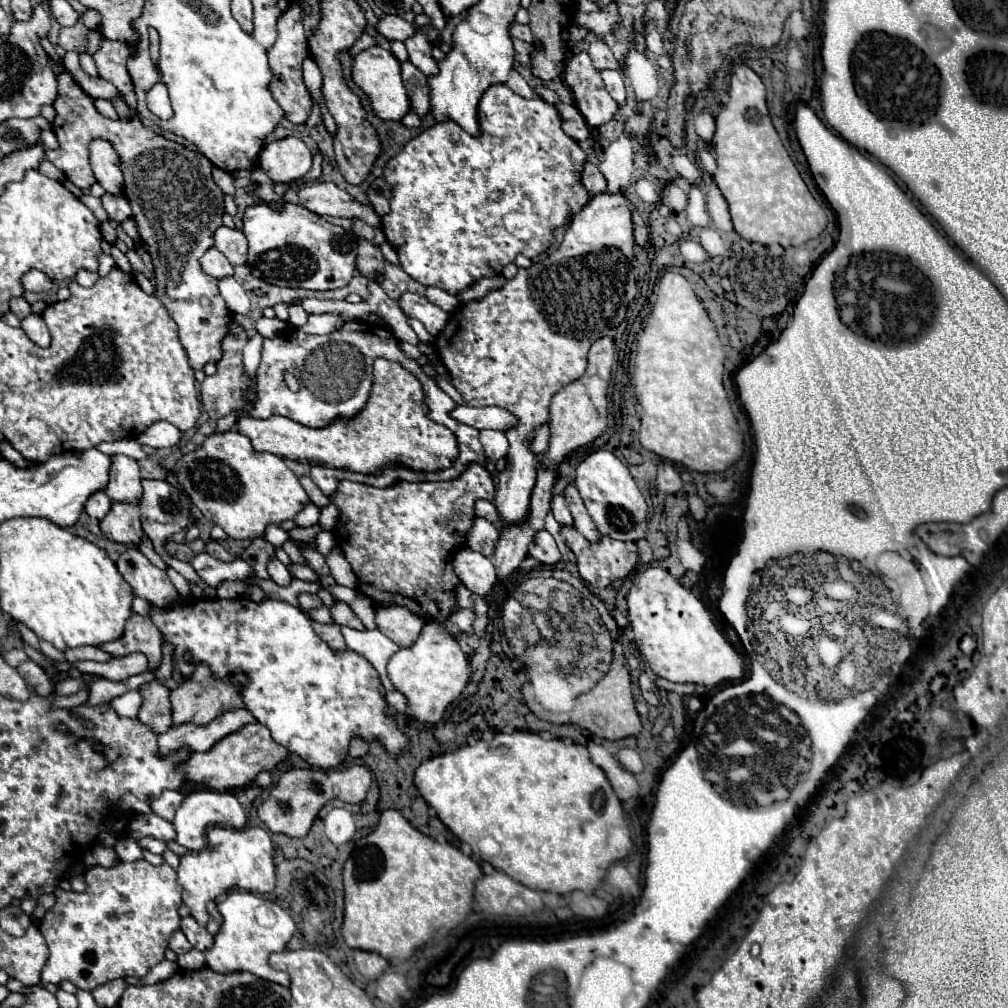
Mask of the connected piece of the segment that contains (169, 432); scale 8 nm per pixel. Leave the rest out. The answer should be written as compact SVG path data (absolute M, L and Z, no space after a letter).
M167 421L153 423L145 433L141 433L137 437L137 441L141 445L149 445L149 447L155 447L155 449L173 447L173 445L179 443L179 439L181 439L181 431L175 425L167 423Z

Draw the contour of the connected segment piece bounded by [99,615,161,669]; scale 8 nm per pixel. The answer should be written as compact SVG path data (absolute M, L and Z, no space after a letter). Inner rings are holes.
M131 615L125 633L117 641L105 643L99 649L105 649L105 653L109 653L111 657L143 653L151 669L157 669L161 665L161 633L149 621L149 617Z

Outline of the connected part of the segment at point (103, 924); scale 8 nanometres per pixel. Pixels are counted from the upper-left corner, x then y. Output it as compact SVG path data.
M145 859L133 863L119 863L111 869L93 867L85 873L87 891L63 891L55 889L55 905L45 913L39 929L49 945L49 959L41 975L41 985L61 981L71 981L77 989L95 991L97 987L119 979L119 977L145 977L151 967L165 959L169 933L179 929L179 905L181 905L181 887L177 887L175 869L167 863L151 865Z

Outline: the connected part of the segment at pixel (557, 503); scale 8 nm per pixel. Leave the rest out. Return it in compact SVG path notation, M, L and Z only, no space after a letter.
M555 495L555 497L551 499L551 511L553 511L553 515L555 515L555 519L557 519L559 523L565 523L565 525L571 525L571 523L573 523L571 513L569 513L569 507L567 507L563 495Z

